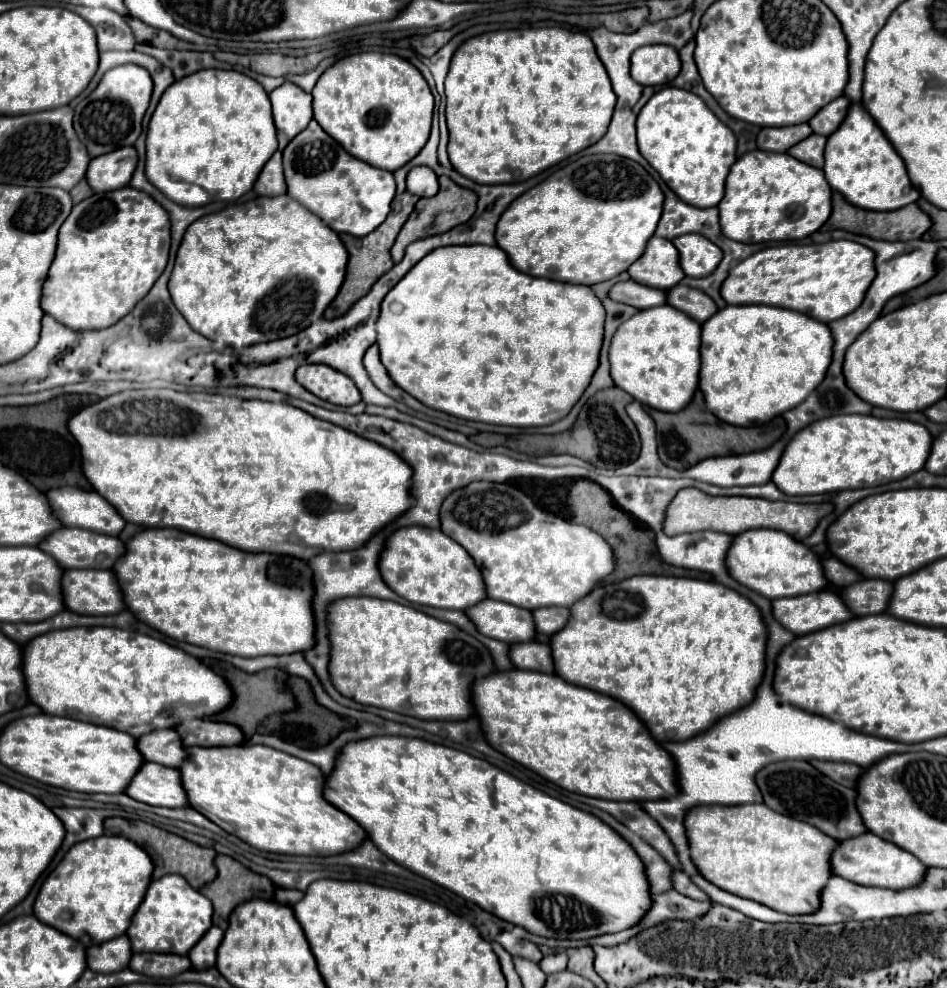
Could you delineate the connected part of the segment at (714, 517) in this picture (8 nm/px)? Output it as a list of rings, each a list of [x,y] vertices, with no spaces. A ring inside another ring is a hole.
[[[683,489],[671,501],[667,509],[667,519],[663,523],[663,531],[667,535],[679,533],[695,533],[695,531],[721,531],[729,535],[739,535],[749,529],[781,529],[787,531],[793,539],[805,541],[817,527],[817,523],[833,511],[833,503],[821,505],[803,505],[803,503],[787,503],[787,501],[769,501],[757,497],[713,497],[699,489]]]

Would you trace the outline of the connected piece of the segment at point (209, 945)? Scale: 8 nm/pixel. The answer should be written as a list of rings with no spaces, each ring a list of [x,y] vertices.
[[[211,927],[211,931],[207,931],[207,935],[203,935],[203,939],[189,951],[189,959],[197,971],[215,967],[217,949],[221,941],[223,941],[223,931],[219,927]]]

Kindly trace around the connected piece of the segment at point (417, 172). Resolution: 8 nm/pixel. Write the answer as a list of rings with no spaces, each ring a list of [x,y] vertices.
[[[415,167],[407,175],[407,191],[417,197],[433,197],[439,189],[437,175],[429,167]]]

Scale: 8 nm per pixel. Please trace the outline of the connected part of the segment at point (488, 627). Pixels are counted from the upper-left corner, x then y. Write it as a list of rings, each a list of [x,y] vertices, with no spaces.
[[[485,599],[483,603],[471,607],[467,615],[477,625],[479,633],[491,639],[499,639],[509,645],[529,643],[535,639],[533,613],[527,609]]]

